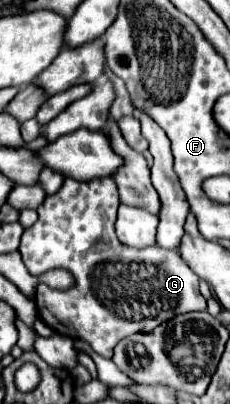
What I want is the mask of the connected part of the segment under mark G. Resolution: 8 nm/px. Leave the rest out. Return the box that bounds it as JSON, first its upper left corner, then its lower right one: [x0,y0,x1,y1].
[20,177,206,359]

